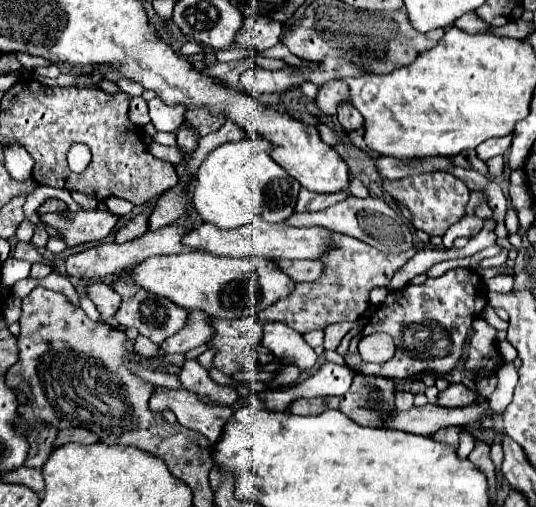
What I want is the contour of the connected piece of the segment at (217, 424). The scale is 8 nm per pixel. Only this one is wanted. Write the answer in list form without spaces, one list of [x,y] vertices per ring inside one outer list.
[[[157,388],[157,392],[149,400],[149,406],[153,412],[163,412],[165,408],[171,408],[181,426],[201,432],[205,438],[209,438],[211,444],[219,440],[225,422],[233,414],[229,406],[205,404],[197,398],[197,394],[187,390],[173,392],[173,390]]]

